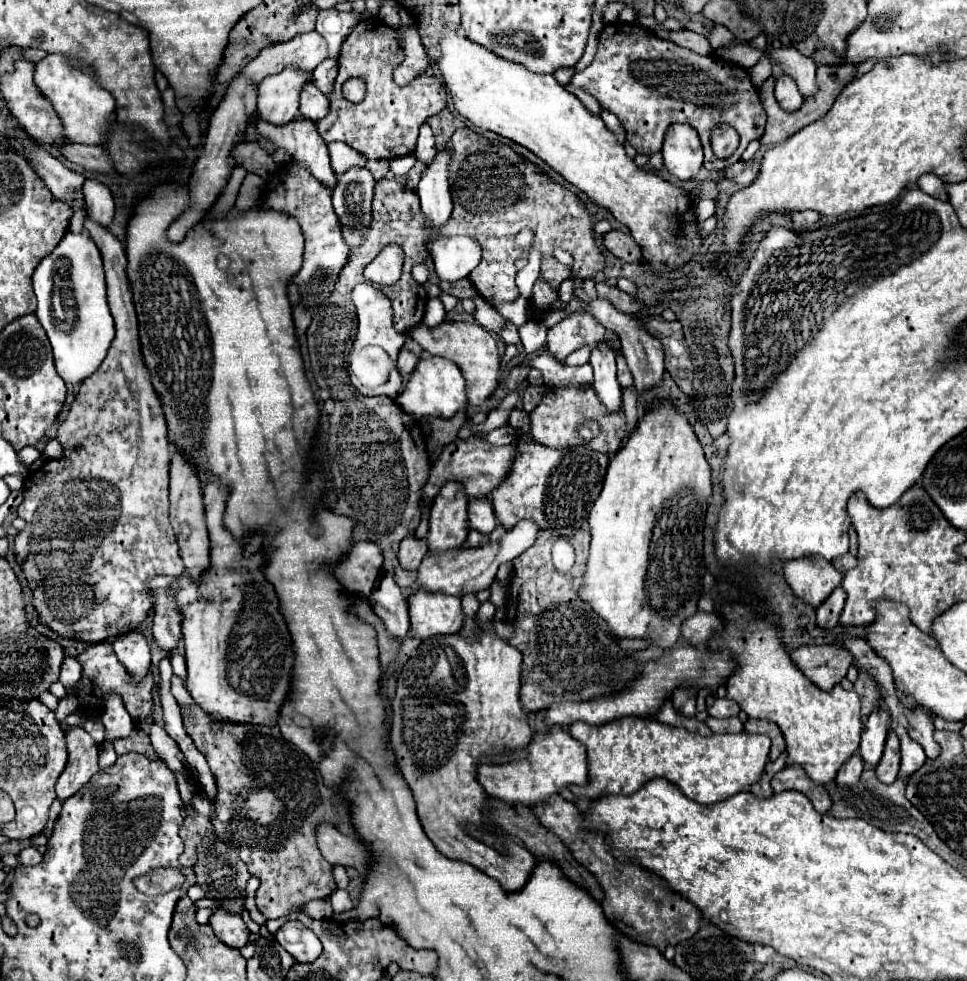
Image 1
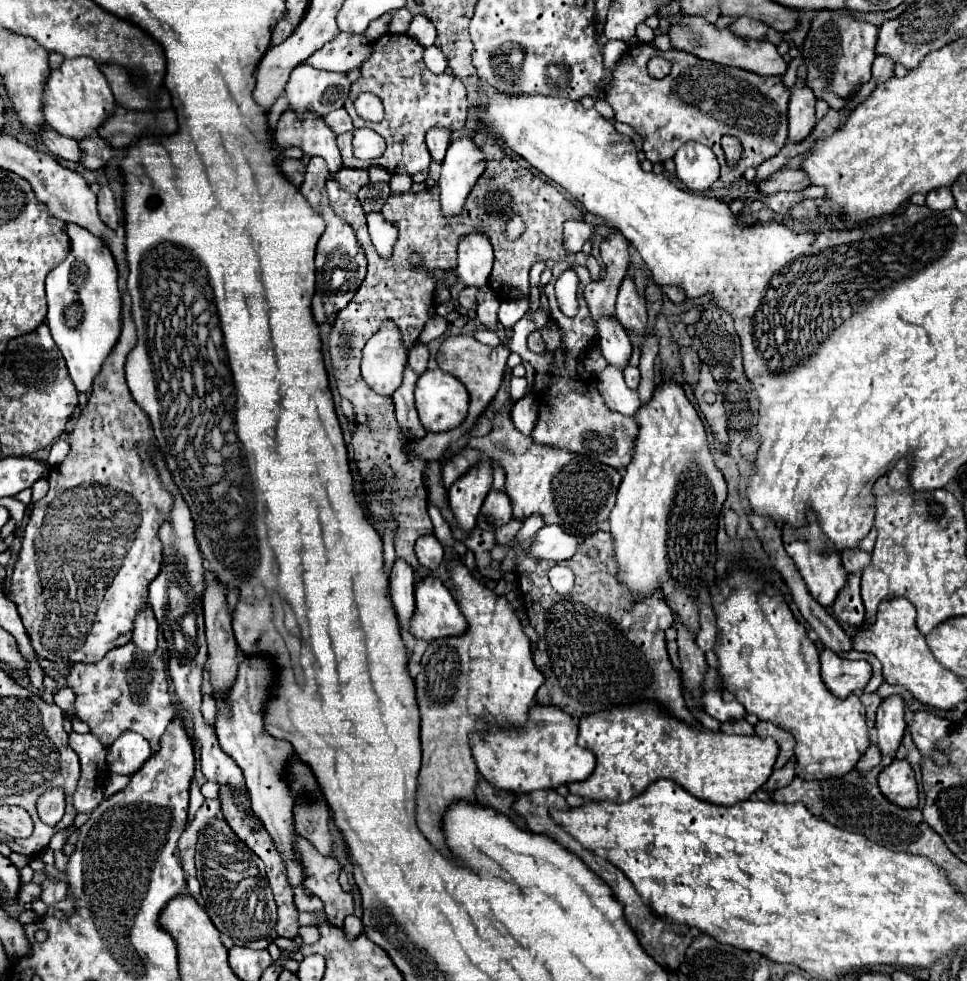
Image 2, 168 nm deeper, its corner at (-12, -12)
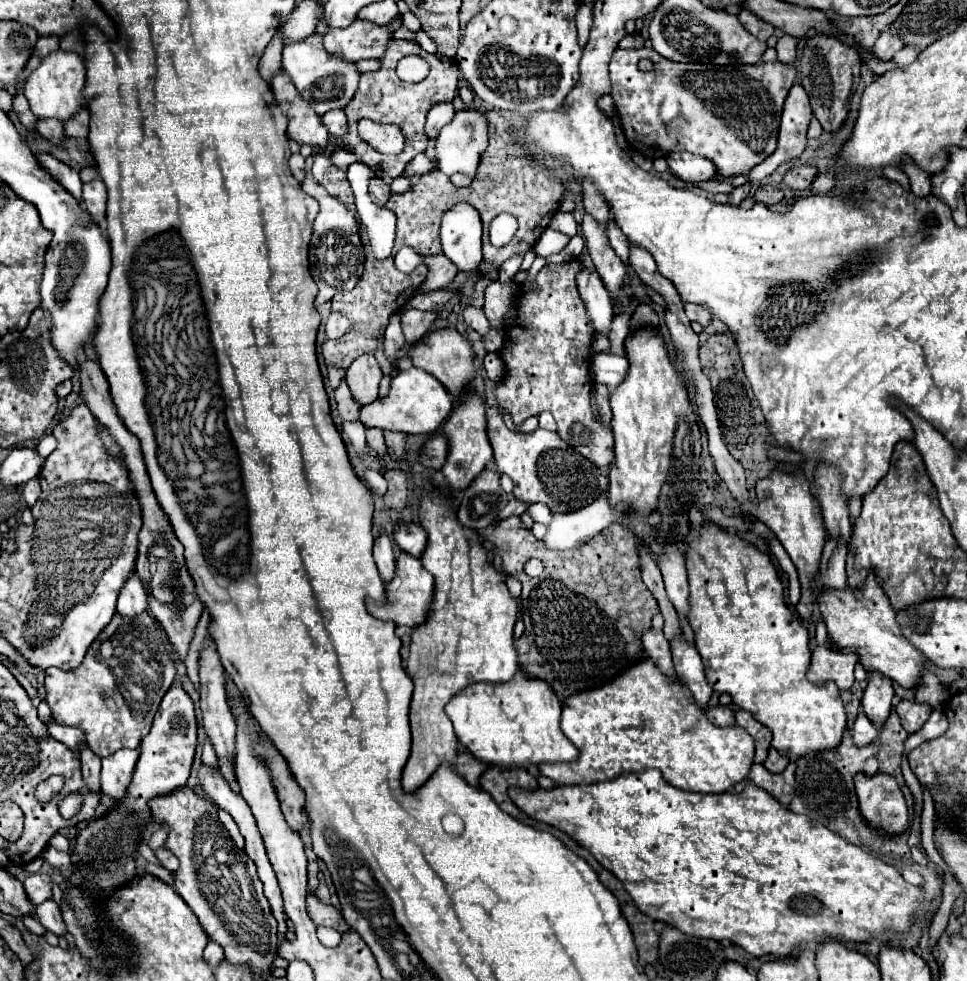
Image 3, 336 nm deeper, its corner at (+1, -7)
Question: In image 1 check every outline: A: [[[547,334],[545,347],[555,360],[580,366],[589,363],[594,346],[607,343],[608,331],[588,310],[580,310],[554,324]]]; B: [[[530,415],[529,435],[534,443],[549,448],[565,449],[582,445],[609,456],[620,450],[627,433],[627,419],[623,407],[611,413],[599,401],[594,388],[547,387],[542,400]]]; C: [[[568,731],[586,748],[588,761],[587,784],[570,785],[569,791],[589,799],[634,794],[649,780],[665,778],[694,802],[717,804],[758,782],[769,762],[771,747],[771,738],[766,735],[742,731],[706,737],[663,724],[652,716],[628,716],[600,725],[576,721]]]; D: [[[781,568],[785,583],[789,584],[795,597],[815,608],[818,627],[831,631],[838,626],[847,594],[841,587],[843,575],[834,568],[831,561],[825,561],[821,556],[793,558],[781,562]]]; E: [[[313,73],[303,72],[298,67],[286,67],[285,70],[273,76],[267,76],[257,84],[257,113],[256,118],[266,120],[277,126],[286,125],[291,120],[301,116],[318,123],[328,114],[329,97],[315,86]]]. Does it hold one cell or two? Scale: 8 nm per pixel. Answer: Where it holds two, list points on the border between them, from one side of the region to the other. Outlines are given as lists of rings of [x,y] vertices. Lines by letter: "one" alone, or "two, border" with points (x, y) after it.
A: two, border (591, 348), (582, 346), (575, 349), (564, 361)
B: one
C: one
D: two, border (840, 586), (838, 585), (815, 609)
E: two, border (312, 83), (309, 82), (300, 92), (300, 105), (298, 107), (300, 115)

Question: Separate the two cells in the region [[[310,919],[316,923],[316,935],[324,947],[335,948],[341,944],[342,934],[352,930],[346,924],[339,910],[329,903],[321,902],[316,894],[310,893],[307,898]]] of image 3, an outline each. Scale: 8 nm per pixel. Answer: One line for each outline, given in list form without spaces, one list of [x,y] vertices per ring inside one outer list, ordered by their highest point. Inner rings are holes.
[[[314,893],[308,894],[307,908],[310,919],[316,923],[316,926],[329,927],[340,934],[345,934],[352,930],[352,927],[346,924],[339,910],[333,908],[329,903],[321,902]]]
[[[316,926],[316,935],[319,938],[319,942],[328,948],[335,948],[342,941],[342,934],[329,927]]]

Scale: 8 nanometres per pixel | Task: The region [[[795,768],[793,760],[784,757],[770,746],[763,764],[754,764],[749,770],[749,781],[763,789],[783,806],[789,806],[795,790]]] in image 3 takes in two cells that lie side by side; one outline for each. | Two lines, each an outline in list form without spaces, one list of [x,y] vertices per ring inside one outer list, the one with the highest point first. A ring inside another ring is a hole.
[[[770,746],[768,756],[766,757],[766,761],[763,762],[763,766],[771,773],[781,773],[781,771],[786,769],[790,762],[790,758],[780,755],[780,753],[777,752],[777,749]]]
[[[793,760],[781,773],[771,773],[765,769],[763,764],[754,764],[746,778],[758,788],[769,793],[769,796],[773,796],[774,800],[779,801],[781,805],[789,806],[795,790],[795,768],[796,764]]]

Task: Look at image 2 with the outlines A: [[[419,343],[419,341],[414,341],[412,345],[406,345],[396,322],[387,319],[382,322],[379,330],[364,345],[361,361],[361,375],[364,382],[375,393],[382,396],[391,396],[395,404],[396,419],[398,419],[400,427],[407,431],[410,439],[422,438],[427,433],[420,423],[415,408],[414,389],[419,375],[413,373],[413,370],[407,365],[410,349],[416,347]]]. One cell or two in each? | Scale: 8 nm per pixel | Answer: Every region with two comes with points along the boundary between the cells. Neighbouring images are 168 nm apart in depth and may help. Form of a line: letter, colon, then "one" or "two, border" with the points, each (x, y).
A: two, border (407, 365), (402, 372), (401, 384), (391, 395)

